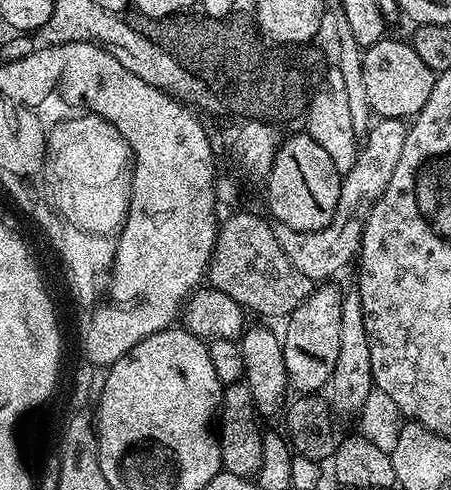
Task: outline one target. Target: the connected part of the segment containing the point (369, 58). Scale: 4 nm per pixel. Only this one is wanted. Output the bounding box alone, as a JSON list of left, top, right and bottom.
[362,38,435,120]

